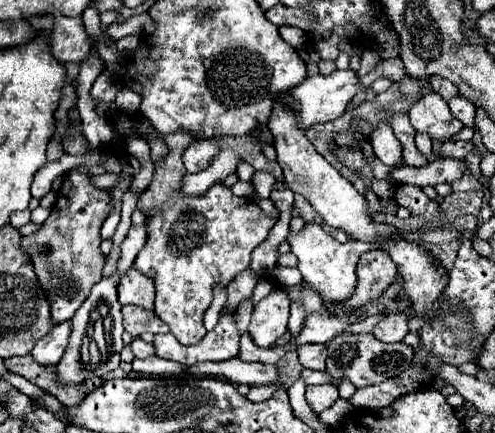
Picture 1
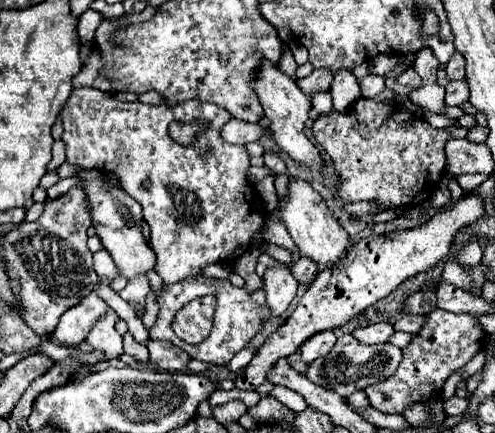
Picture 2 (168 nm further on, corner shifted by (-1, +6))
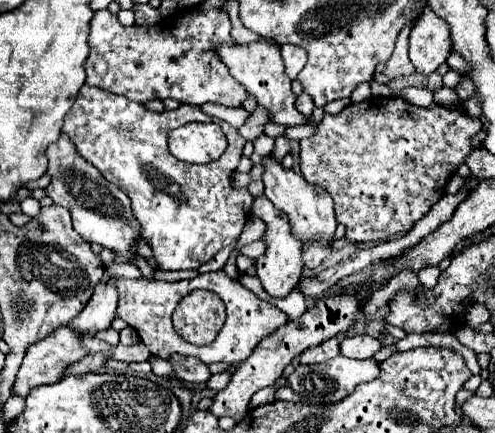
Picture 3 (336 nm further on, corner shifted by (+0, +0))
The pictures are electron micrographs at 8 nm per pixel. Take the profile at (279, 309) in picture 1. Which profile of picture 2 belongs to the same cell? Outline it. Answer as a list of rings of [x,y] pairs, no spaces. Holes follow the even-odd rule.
[[[288,267],[266,269],[264,293],[266,293],[266,307],[270,311],[270,317],[278,317],[288,309],[288,305],[296,297],[296,289],[298,283]]]

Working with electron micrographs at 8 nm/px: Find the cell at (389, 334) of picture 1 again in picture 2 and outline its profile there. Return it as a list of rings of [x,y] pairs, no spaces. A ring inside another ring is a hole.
[[[374,323],[374,325],[368,325],[368,327],[358,327],[354,329],[354,337],[360,341],[360,343],[366,343],[366,345],[372,345],[372,343],[386,343],[392,335],[394,335],[394,325],[392,323]]]

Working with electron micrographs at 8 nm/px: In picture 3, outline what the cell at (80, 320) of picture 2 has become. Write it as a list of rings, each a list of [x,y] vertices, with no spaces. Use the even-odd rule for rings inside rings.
[[[111,279],[97,283],[95,293],[87,303],[87,307],[71,321],[73,327],[77,327],[79,333],[83,335],[107,329],[115,317],[117,301],[119,301],[119,291]]]

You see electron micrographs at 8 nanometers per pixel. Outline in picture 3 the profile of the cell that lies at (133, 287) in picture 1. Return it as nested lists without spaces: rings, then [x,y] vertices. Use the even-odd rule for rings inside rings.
[[[61,135],[47,149],[47,159],[47,173],[51,175],[51,183],[45,187],[47,197],[51,197],[55,205],[67,207],[71,211],[75,231],[83,235],[87,243],[99,243],[105,249],[117,251],[115,261],[133,261],[135,257],[129,253],[129,247],[137,243],[139,223],[131,211],[129,197],[117,185],[109,183],[91,163],[87,163],[77,153],[73,141],[67,135]]]

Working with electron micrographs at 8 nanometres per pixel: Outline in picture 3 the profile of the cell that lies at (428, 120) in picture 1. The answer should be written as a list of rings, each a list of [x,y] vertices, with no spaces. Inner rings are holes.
[[[427,7],[411,29],[409,37],[409,59],[419,73],[429,75],[441,63],[445,63],[451,53],[449,25]]]

